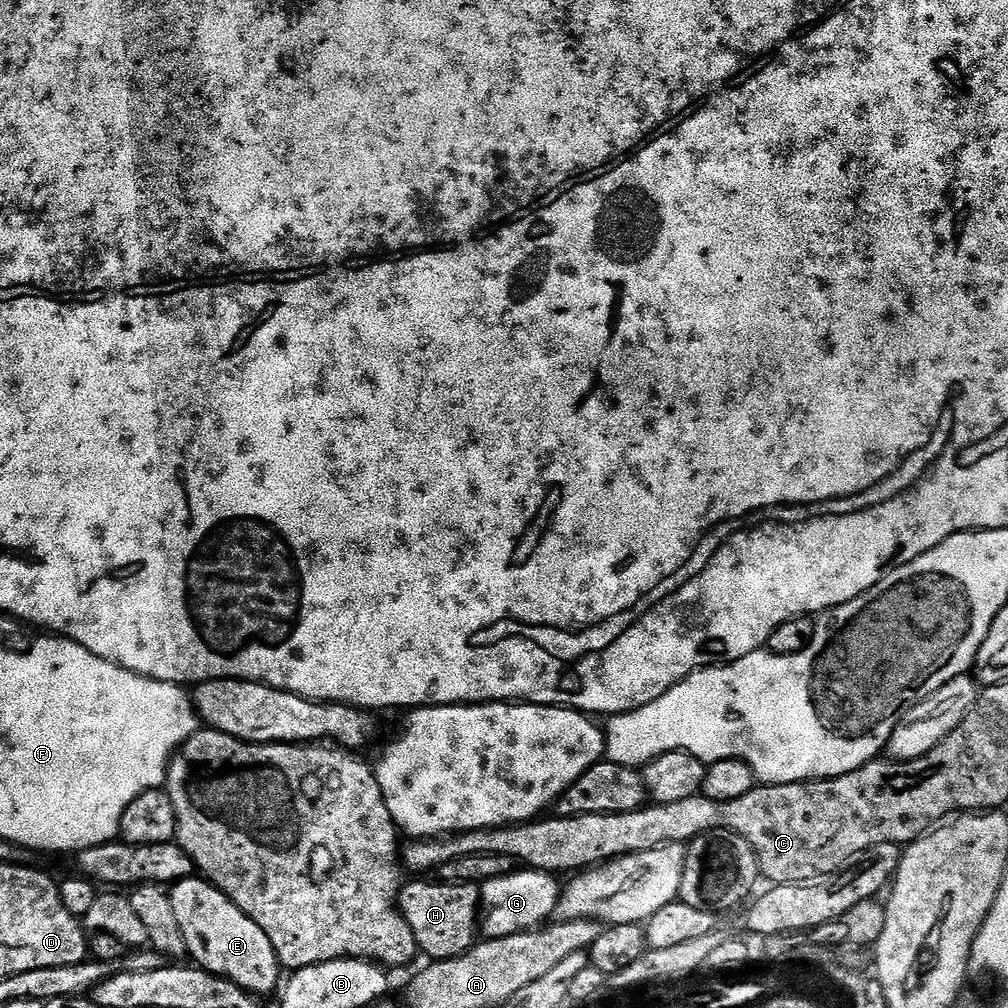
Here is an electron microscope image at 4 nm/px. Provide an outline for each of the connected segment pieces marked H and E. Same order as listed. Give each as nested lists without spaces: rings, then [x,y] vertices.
[[[412,878],[412,881],[405,883],[400,889],[398,907],[400,912],[408,920],[410,930],[414,930],[417,949],[429,957],[429,961],[453,960],[456,956],[462,956],[470,951],[478,940],[478,919],[481,917],[480,888],[474,884],[445,884],[435,882],[431,884],[428,878]]]
[[[203,878],[180,880],[171,885],[170,895],[178,926],[182,926],[182,938],[186,938],[188,956],[196,959],[193,961],[199,967],[215,976],[225,976],[260,998],[281,987],[280,959],[274,954],[274,946],[270,946],[270,938],[262,934],[258,922],[242,914],[237,904]]]

